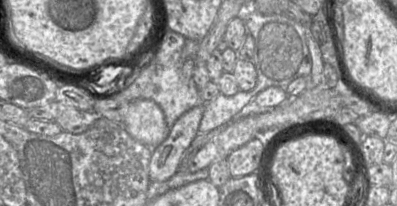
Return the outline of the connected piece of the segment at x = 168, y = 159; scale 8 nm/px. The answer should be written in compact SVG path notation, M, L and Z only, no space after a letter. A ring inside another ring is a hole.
M197 105L180 116L166 139L153 149L149 163L151 182L166 181L178 172L186 150L199 133L203 112L204 106Z

